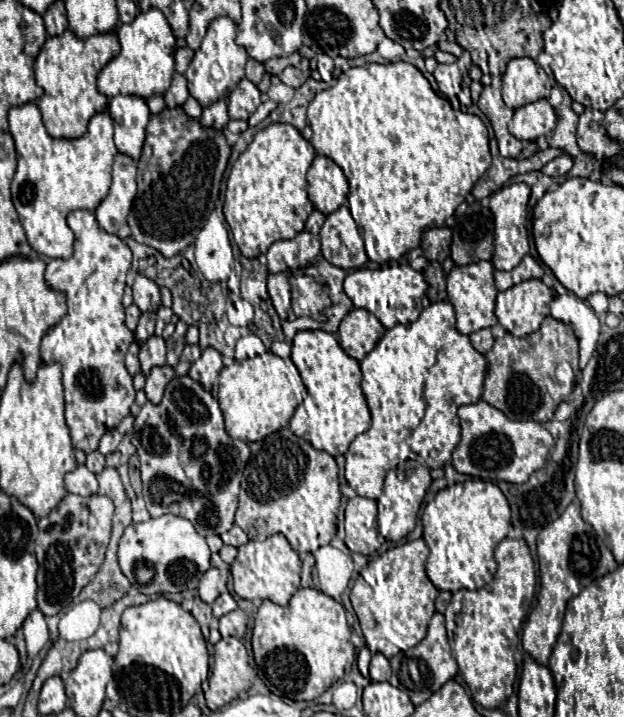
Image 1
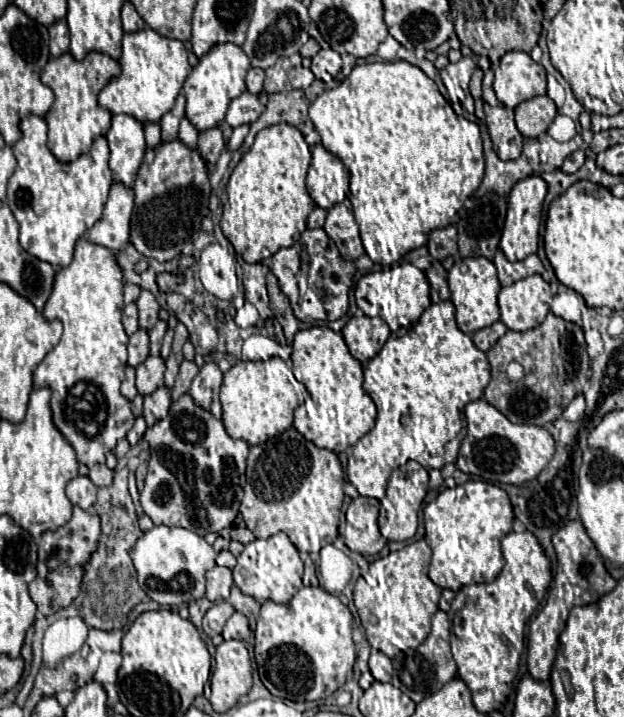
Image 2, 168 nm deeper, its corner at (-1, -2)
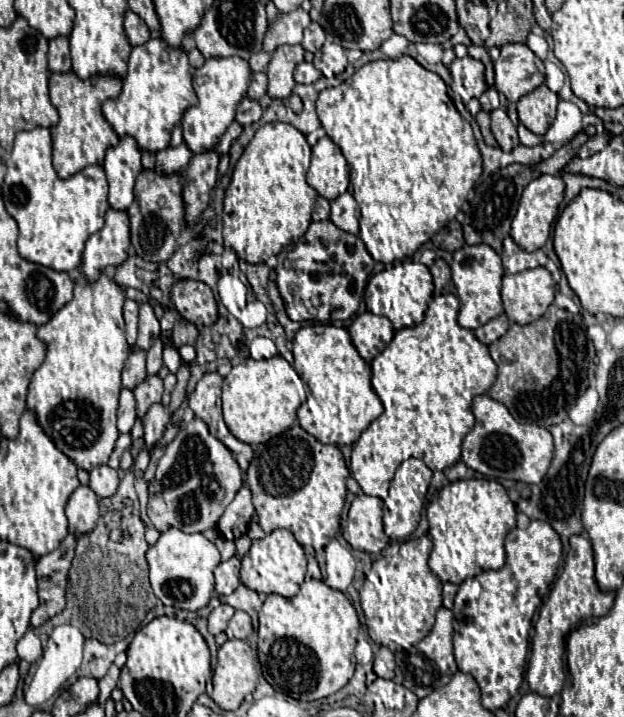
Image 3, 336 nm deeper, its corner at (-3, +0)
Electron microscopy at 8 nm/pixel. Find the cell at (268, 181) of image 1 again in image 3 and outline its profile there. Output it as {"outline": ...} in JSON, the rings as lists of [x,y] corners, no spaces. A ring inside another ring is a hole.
{"outline":[[[267,123],[263,125],[251,143],[245,147],[241,159],[237,161],[231,185],[225,193],[225,211],[223,211],[223,239],[241,259],[247,263],[265,263],[267,257],[281,253],[283,249],[293,249],[293,245],[305,235],[311,223],[311,211],[317,199],[317,191],[307,185],[305,175],[309,169],[311,147],[305,135],[291,127],[289,123]]]}

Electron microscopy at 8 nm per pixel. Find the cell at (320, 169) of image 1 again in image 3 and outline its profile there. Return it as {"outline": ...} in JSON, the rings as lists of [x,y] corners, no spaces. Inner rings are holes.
{"outline":[[[329,137],[319,139],[313,147],[307,183],[327,201],[337,199],[349,187],[349,165],[341,149]]]}

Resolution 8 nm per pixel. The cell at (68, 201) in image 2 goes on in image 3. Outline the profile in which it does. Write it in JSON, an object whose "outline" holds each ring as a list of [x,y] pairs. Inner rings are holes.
{"outline":[[[47,127],[17,133],[5,165],[3,201],[19,225],[17,245],[21,257],[65,273],[79,267],[85,241],[103,227],[105,211],[109,209],[103,165],[89,165],[69,179],[59,179],[51,163],[51,135]]]}

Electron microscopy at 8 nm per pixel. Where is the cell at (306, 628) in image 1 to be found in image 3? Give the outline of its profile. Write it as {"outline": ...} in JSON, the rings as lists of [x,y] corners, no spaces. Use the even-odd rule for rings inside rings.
{"outline":[[[307,579],[299,593],[291,599],[281,595],[267,595],[261,611],[259,611],[259,627],[257,651],[265,677],[275,685],[277,691],[297,699],[297,701],[315,701],[337,693],[345,683],[353,677],[355,671],[355,643],[359,637],[359,619],[349,603],[349,599],[337,591],[327,587],[323,581]]]}

